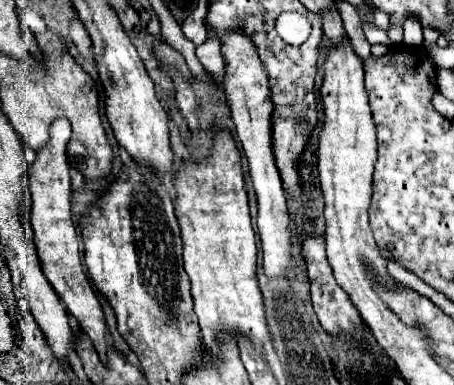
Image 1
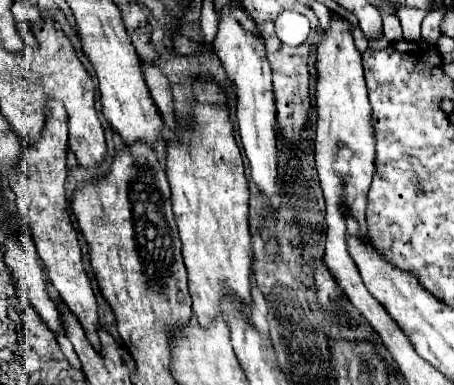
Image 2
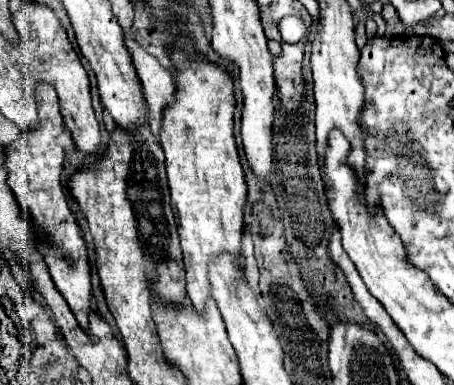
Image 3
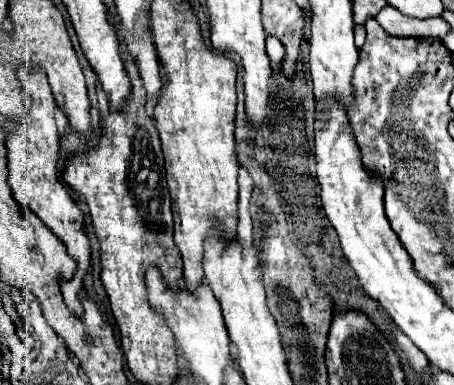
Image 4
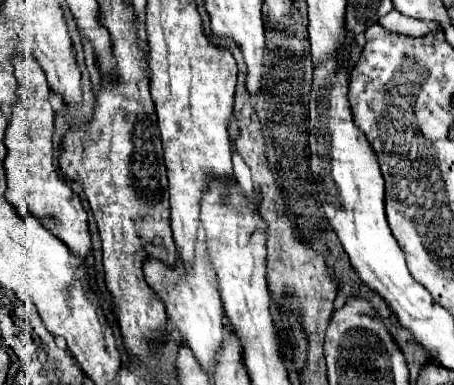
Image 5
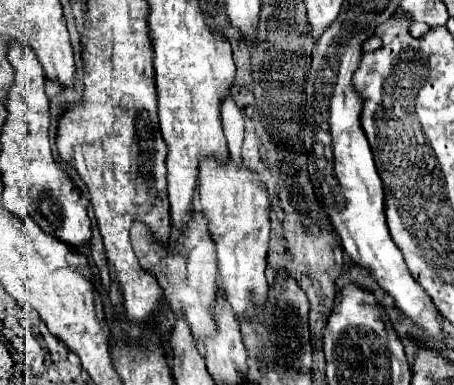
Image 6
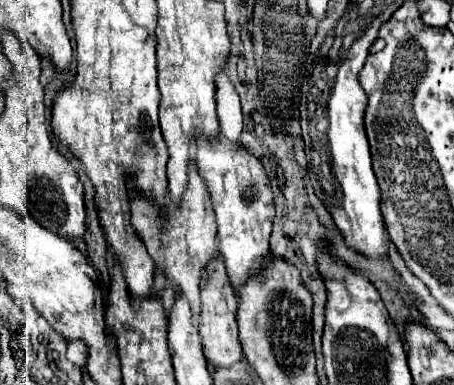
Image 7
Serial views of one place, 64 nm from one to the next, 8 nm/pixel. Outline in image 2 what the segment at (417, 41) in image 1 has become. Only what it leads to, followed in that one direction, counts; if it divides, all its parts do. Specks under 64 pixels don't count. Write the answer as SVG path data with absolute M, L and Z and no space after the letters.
M400 8L400 22L404 40L420 40L421 24L426 16L426 10L416 10L416 8Z

